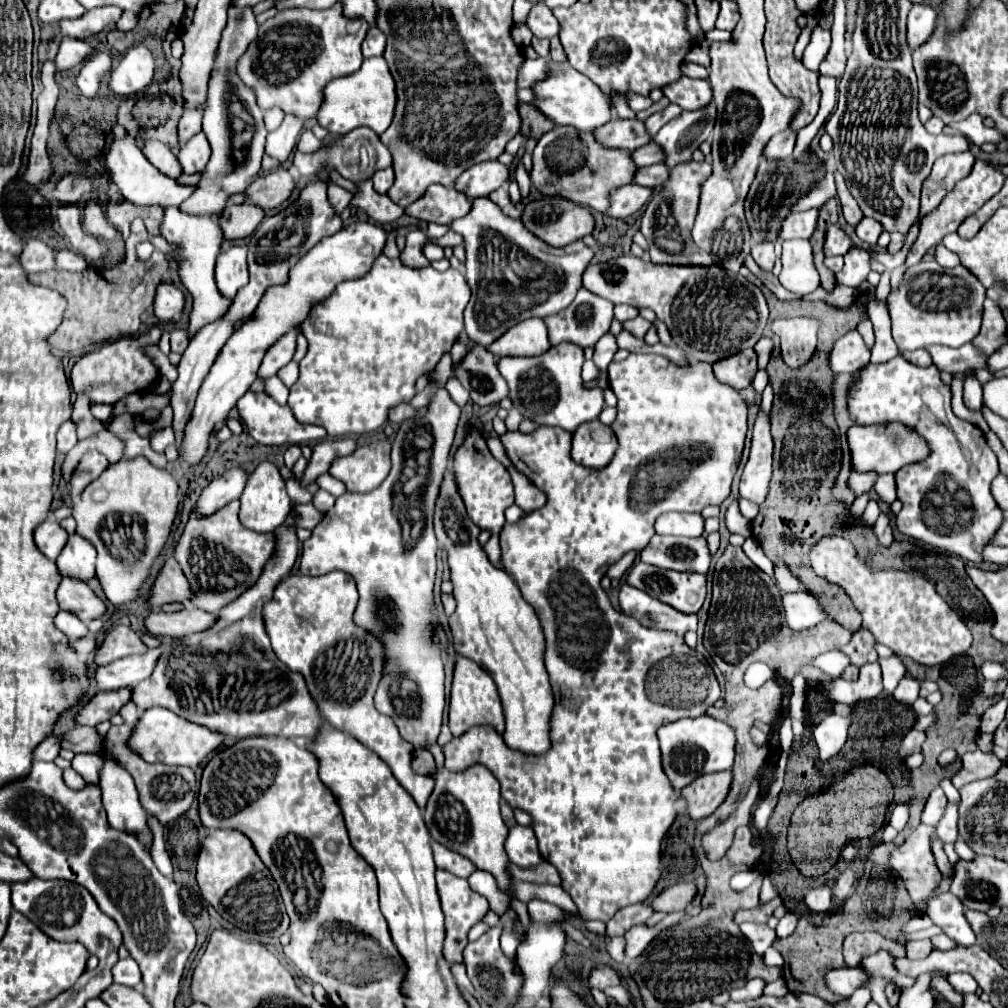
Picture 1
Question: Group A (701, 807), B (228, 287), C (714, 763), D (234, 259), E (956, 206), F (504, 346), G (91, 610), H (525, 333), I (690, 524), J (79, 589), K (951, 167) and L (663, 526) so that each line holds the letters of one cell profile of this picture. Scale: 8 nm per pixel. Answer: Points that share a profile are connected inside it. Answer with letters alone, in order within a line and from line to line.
A
B D
C
E
F H
G J
I L
K

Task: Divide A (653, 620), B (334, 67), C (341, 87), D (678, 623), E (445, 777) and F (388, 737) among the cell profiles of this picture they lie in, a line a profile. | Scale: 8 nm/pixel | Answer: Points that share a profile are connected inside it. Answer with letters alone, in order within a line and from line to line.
A D
B
C
E
F

